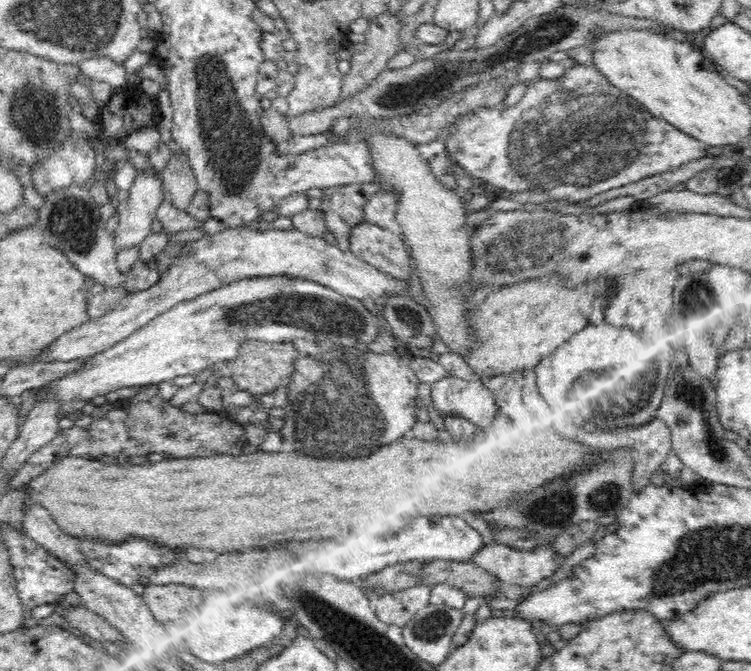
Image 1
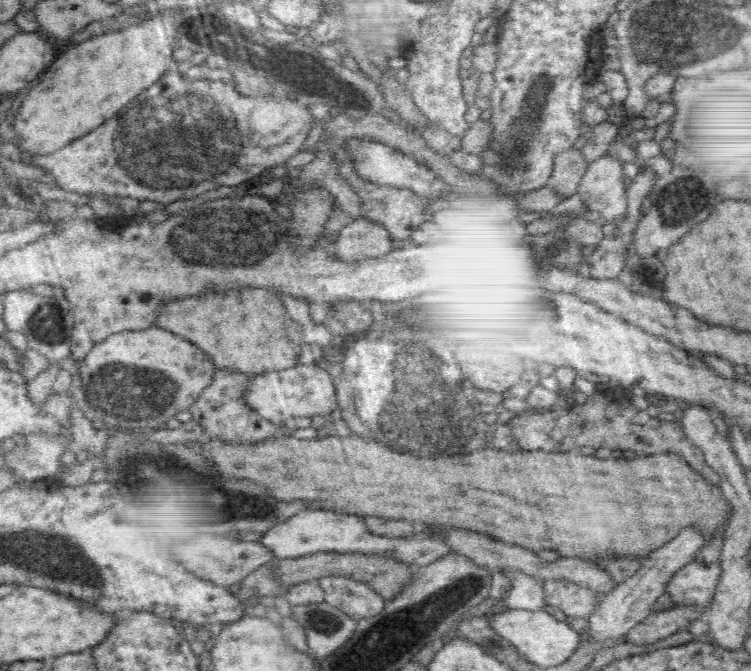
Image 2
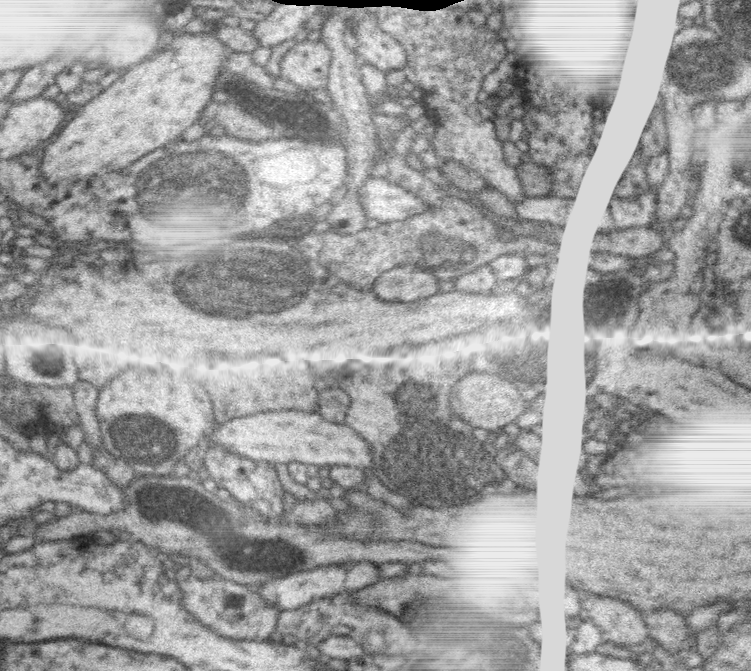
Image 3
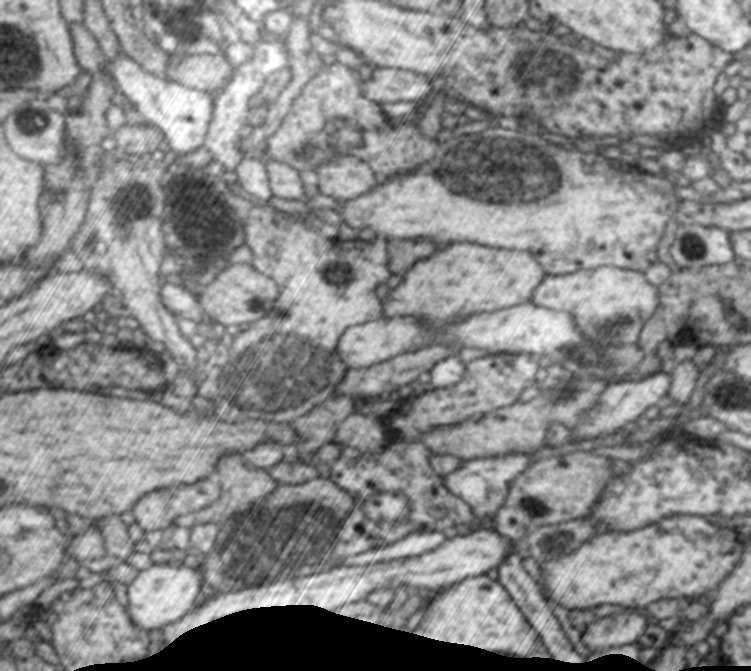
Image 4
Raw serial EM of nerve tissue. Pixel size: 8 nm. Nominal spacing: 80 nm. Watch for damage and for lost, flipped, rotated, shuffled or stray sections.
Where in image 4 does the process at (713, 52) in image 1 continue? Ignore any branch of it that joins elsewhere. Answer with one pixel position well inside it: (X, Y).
(708, 10)

